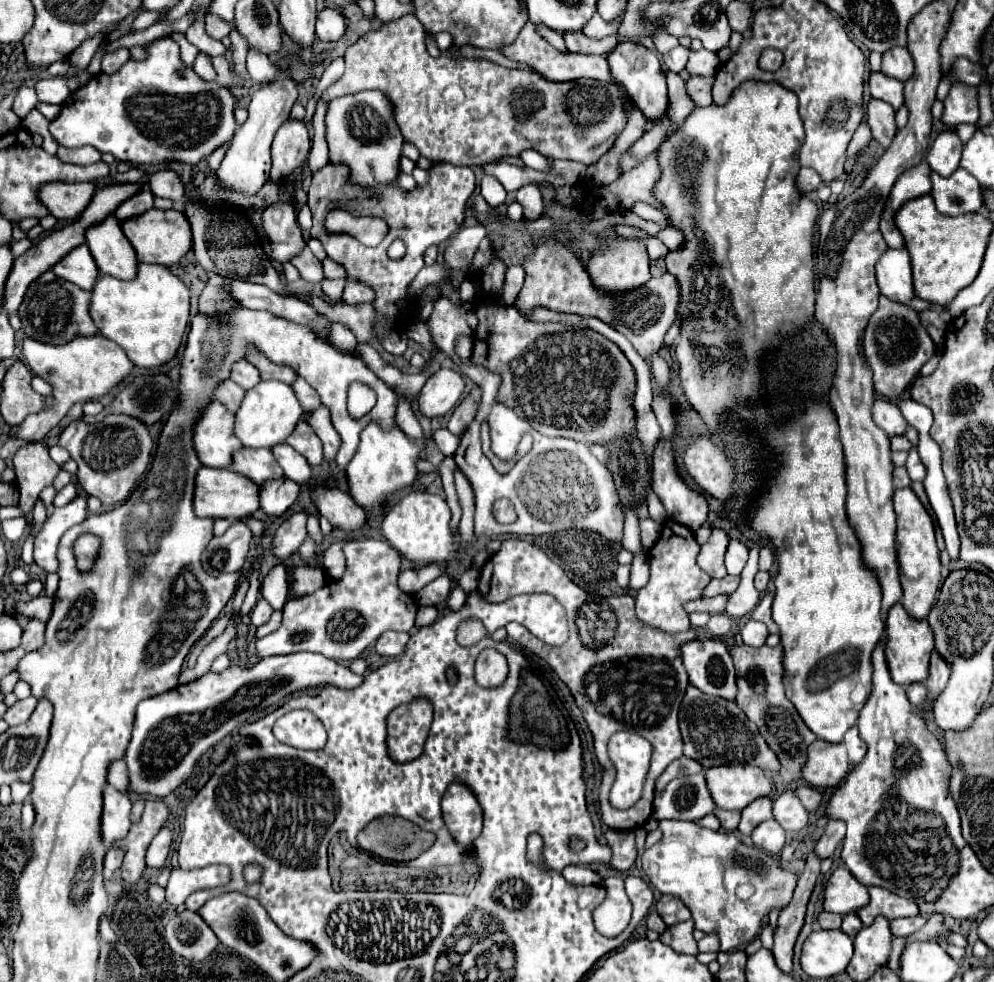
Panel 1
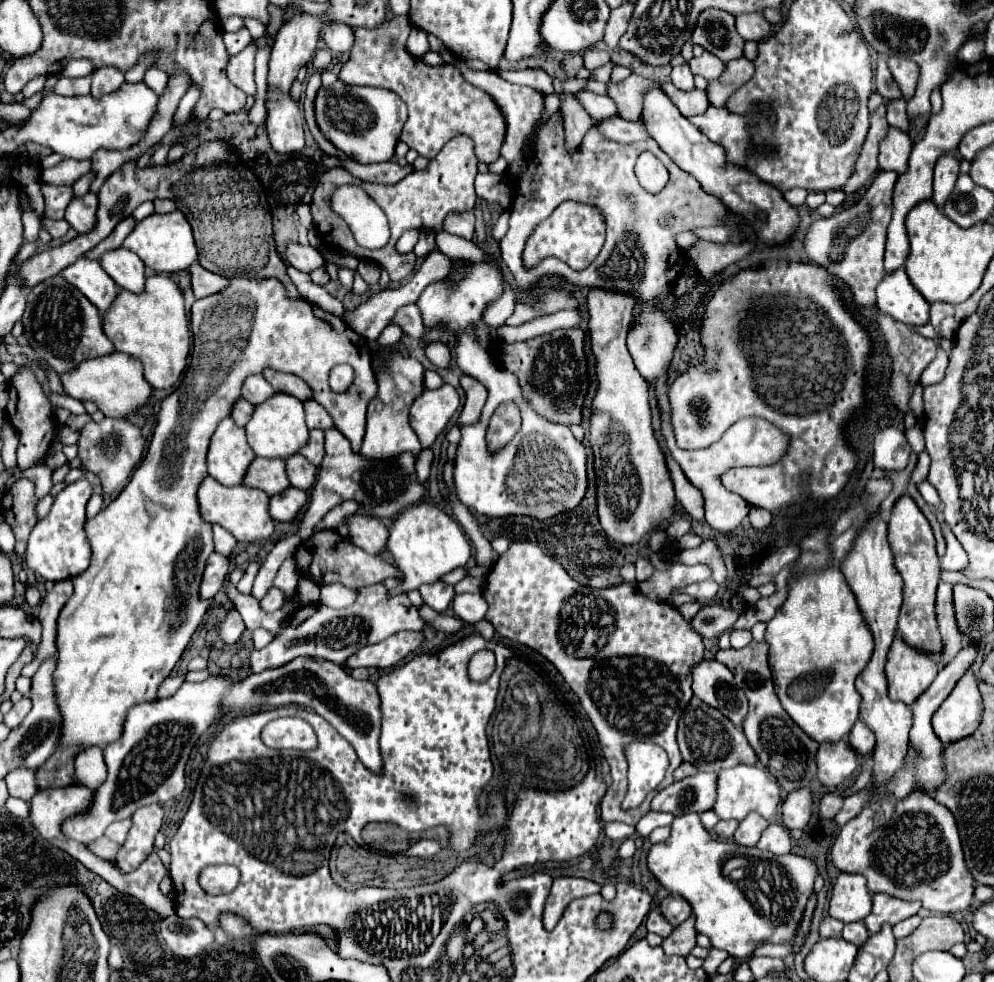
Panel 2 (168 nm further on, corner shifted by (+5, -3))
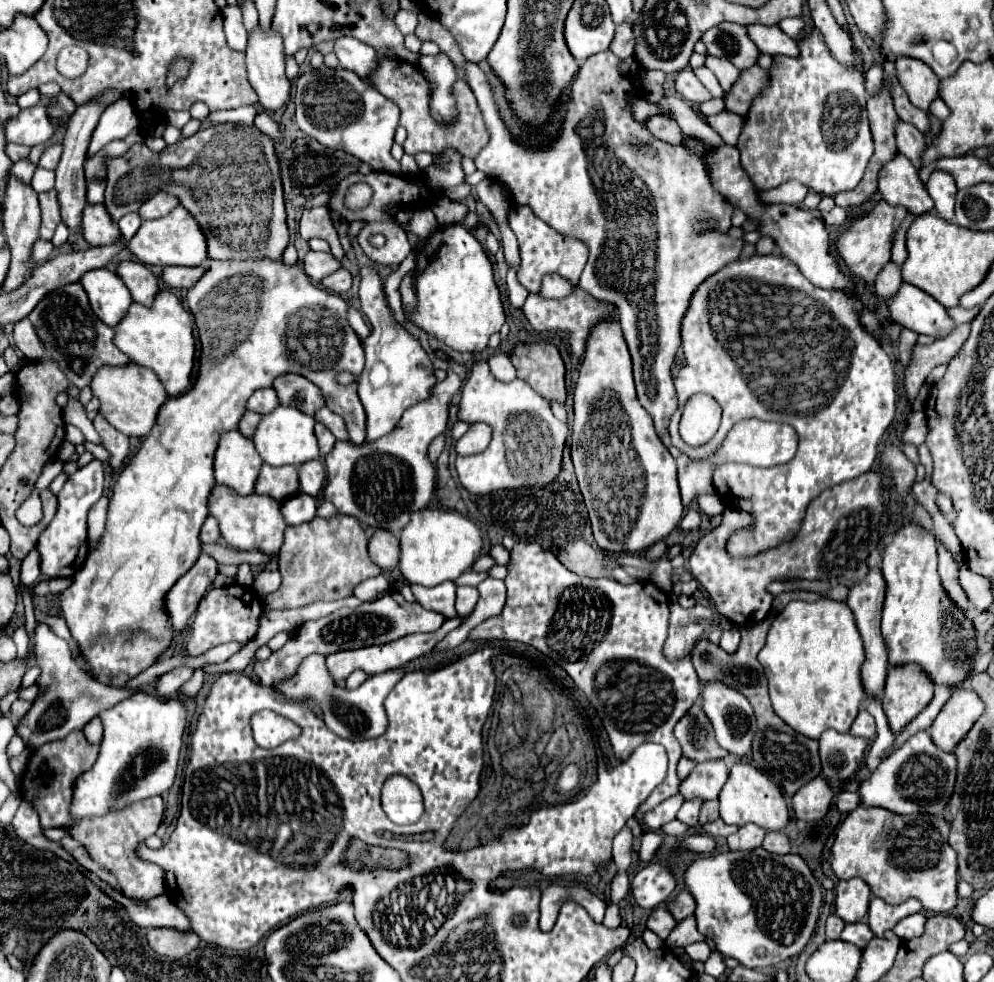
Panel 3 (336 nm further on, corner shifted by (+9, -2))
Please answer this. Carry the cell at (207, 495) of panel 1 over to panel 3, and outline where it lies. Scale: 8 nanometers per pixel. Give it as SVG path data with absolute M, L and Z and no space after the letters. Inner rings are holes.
M215 485L211 495L209 495L209 515L213 515L219 521L221 535L227 545L247 551L247 549L261 549L265 553L279 553L279 547L283 545L283 531L285 531L285 521L279 513L279 503L269 497L269 495L237 495L231 487L225 485Z

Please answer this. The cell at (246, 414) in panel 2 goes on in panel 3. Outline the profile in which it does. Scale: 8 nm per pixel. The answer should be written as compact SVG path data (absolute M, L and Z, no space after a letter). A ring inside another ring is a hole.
M245 411L245 415L241 417L241 423L239 423L239 431L245 435L245 437L251 437L253 435L253 431L255 431L255 427L257 427L257 423L259 423L259 419L261 419L261 415L257 415L255 411Z

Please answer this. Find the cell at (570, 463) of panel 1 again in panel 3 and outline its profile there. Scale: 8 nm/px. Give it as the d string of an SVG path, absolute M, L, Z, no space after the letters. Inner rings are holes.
M477 361L473 365L471 377L463 385L457 417L459 421L483 421L493 429L493 439L483 453L455 459L459 485L467 493L489 495L513 487L541 489L559 477L569 429L551 413L549 403L539 393L535 393L529 383L521 379L513 379L509 383L499 381L489 371L487 361Z

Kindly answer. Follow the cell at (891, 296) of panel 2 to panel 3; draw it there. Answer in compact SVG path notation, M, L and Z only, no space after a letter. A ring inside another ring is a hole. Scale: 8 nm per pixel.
M905 281L895 295L885 299L885 307L891 321L917 333L935 335L941 339L955 327L941 303Z

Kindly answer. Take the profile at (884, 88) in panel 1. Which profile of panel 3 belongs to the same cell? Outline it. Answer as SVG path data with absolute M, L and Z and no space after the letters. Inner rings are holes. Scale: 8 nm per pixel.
M897 121L895 139L897 139L897 149L899 149L899 153L903 153L905 157L909 157L911 163L913 163L915 167L919 167L919 157L921 157L921 151L925 149L923 133L921 133L915 125L911 125L911 123Z

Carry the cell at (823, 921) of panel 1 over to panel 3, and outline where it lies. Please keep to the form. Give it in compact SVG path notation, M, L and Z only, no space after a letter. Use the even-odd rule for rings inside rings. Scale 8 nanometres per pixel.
M829 915L829 917L827 917L827 927L825 927L827 939L839 939L843 927L845 927L843 919L839 919L837 915Z

